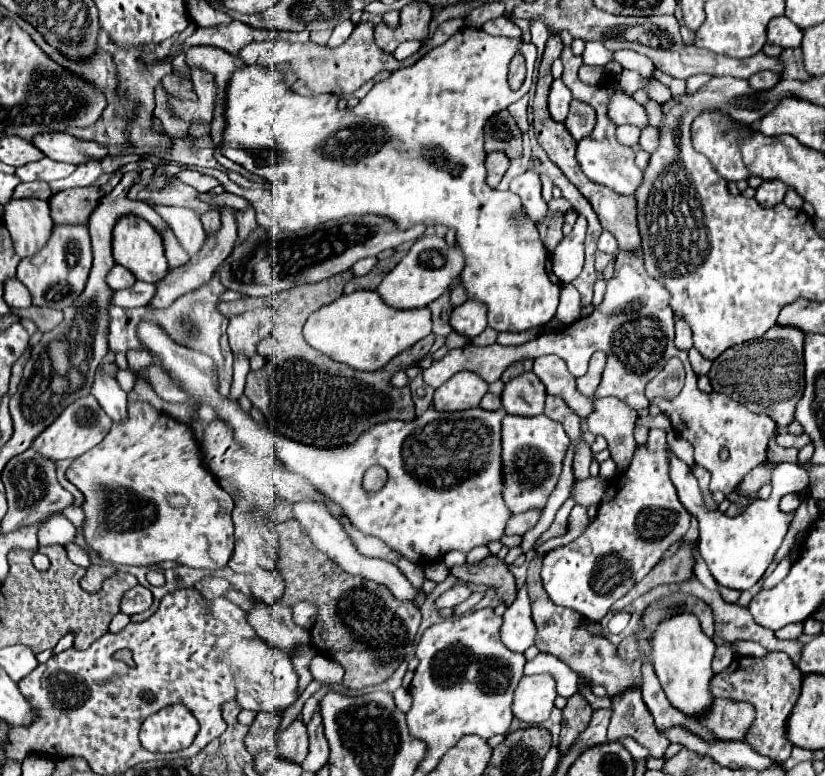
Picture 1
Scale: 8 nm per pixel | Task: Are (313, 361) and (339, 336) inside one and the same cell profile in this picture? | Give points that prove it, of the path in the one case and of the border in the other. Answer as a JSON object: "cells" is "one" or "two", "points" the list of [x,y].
{"cells":"two","points":[[302,334],[302,337],[305,337],[306,343],[311,348],[318,350],[321,354],[326,354],[335,362],[342,362],[349,366]]}

